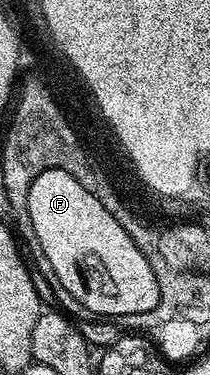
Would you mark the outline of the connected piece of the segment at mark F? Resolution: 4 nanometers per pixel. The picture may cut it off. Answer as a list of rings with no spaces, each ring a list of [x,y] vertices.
[[[62,169],[38,173],[30,185],[28,208],[35,239],[42,245],[55,276],[86,309],[94,309],[97,317],[117,317],[146,313],[158,305],[160,286],[150,261],[95,194],[79,184],[77,176]]]

